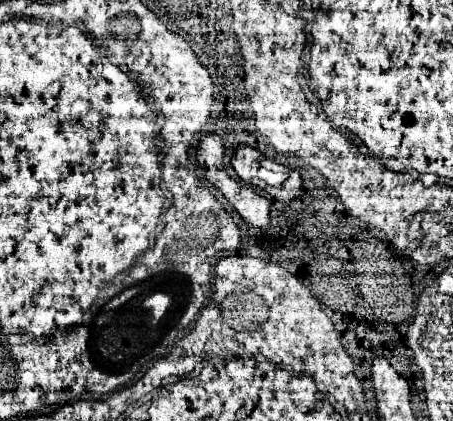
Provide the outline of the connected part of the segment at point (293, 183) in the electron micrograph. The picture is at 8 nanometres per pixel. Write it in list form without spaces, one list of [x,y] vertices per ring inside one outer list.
[[[290,171],[288,181],[284,181],[284,185],[280,187],[264,187],[276,201],[292,201],[296,197],[300,197],[302,193],[302,179],[298,171]]]

